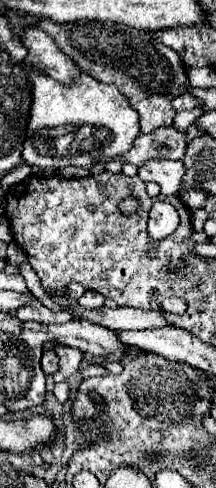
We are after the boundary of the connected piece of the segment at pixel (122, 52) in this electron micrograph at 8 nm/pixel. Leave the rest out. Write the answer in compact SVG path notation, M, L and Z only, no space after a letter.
M41 20L37 22L37 26L53 36L57 46L69 58L73 58L89 76L105 84L113 84L121 94L127 96L129 104L139 112L143 134L149 134L159 126L173 126L177 112L173 110L171 100L179 94L193 92L193 88L185 84L187 76L179 54L165 44L153 42L153 38L145 32L121 24L91 20L79 20L69 24Z

